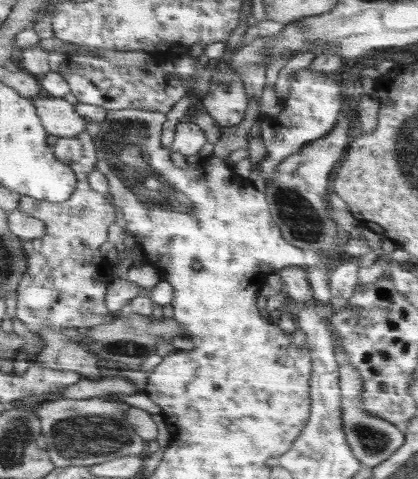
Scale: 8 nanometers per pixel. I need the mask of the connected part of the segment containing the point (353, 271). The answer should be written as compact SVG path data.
M361 256L338 264L328 276L332 298L342 297L345 300L352 298L356 291L356 283L358 283L358 270L362 265L370 265L370 263L364 261Z

